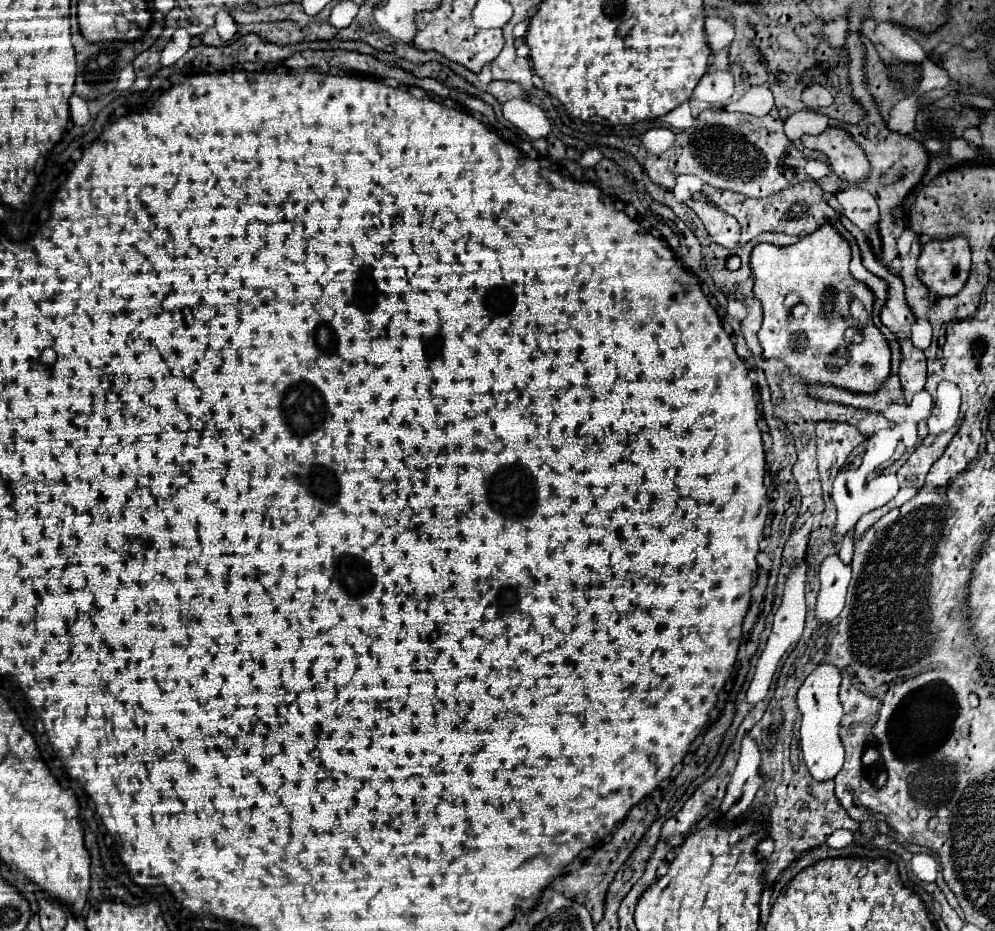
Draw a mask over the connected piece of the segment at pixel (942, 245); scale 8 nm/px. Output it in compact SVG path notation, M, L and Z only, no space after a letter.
M953 237L923 245L917 275L935 297L953 297L965 287L969 267L971 251L967 241L963 237Z

